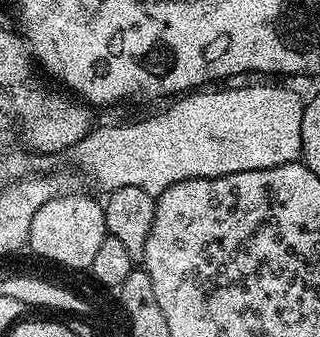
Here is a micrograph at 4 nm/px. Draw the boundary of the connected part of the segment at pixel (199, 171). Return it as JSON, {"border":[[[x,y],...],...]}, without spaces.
{"border":[[[247,84],[244,88],[235,90],[206,88],[171,101],[167,110],[162,110],[151,118],[142,118],[127,126],[99,125],[73,147],[72,155],[94,177],[95,184],[103,186],[103,191],[144,188],[144,192],[157,196],[180,180],[215,178],[232,172],[252,172],[299,161],[302,156],[303,105],[304,98],[286,86]]]}

